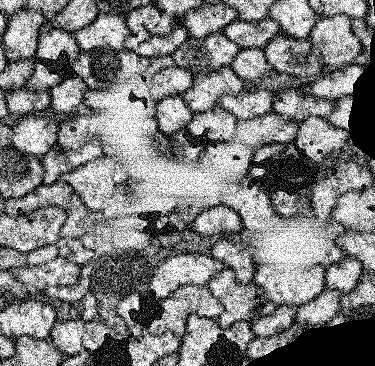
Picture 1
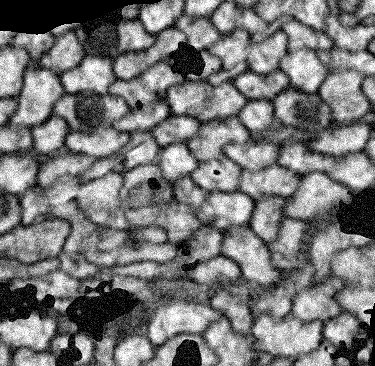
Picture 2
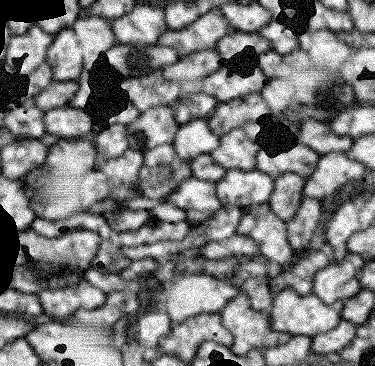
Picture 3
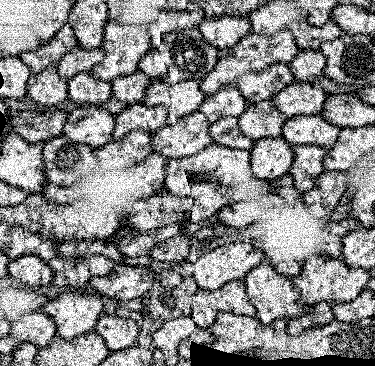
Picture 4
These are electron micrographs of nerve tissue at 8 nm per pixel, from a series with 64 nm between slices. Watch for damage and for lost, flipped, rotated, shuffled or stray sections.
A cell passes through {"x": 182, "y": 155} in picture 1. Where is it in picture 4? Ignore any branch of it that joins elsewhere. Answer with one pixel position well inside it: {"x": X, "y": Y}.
{"x": 226, "y": 132}

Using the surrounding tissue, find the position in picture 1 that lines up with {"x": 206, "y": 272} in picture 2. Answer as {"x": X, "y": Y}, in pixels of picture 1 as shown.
{"x": 205, "y": 222}

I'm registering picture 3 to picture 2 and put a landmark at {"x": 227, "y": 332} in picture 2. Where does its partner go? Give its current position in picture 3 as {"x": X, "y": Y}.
{"x": 246, "y": 312}

